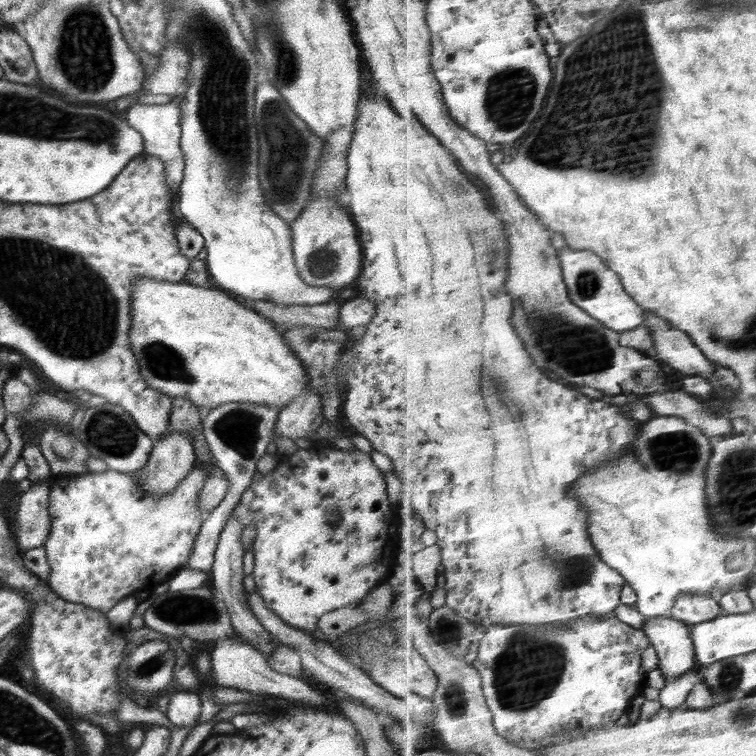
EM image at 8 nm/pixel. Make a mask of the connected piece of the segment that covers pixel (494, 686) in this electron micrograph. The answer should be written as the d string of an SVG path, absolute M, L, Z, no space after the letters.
M615 614L608 618L594 619L594 617L580 617L576 619L576 623L570 625L560 626L558 623L548 624L514 624L514 626L506 624L494 624L485 628L485 633L479 642L478 658L473 662L473 665L480 670L483 676L483 688L485 696L487 697L488 705L492 710L494 716L494 723L496 731L498 731L504 738L510 742L517 744L522 748L532 748L534 744L538 744L536 740L546 738L546 730L560 726L560 724L578 724L584 726L584 730L605 728L615 726L616 722L622 718L622 714L628 712L628 708L632 706L632 702L642 694L644 689L644 680L648 678L648 671L644 668L644 652L653 646L651 637L644 628L638 629L626 622L622 622Z

